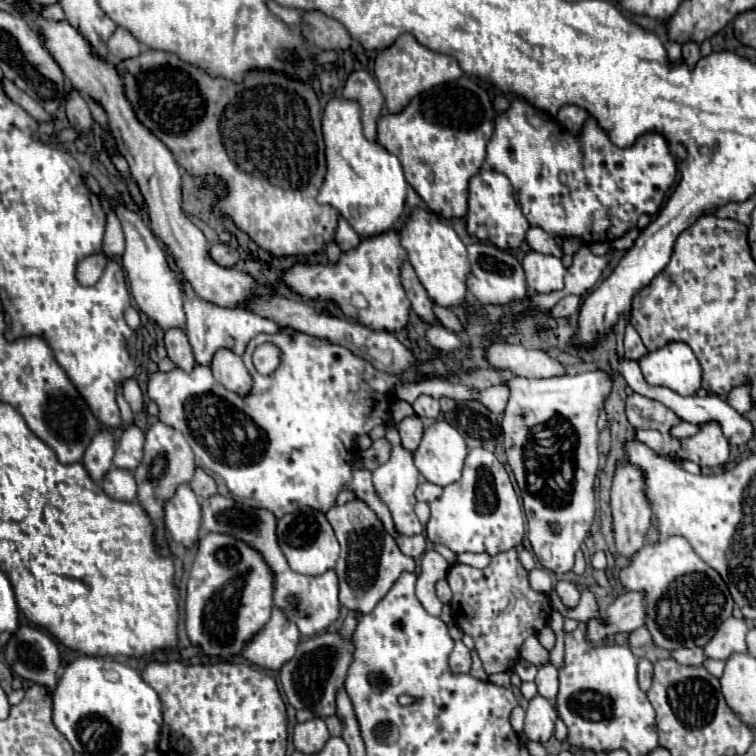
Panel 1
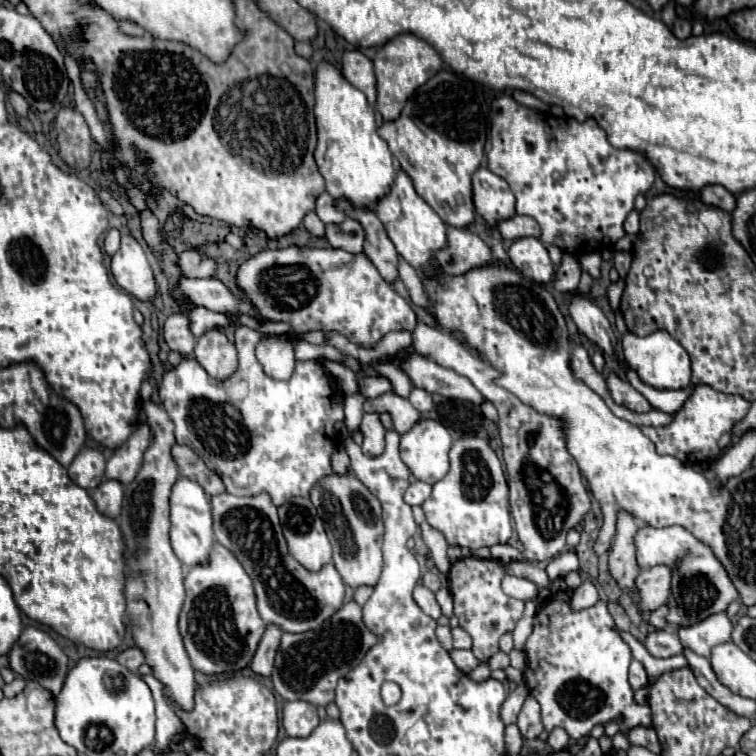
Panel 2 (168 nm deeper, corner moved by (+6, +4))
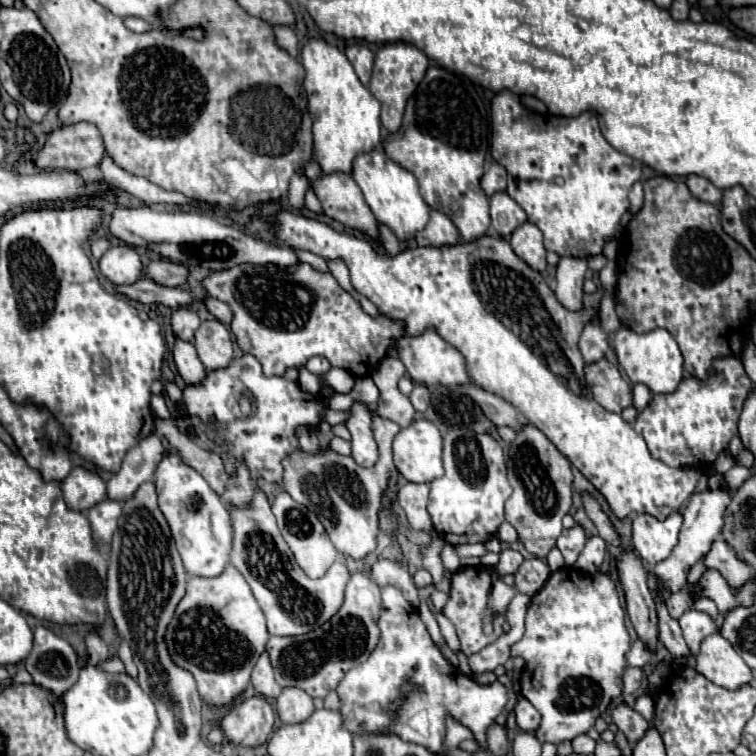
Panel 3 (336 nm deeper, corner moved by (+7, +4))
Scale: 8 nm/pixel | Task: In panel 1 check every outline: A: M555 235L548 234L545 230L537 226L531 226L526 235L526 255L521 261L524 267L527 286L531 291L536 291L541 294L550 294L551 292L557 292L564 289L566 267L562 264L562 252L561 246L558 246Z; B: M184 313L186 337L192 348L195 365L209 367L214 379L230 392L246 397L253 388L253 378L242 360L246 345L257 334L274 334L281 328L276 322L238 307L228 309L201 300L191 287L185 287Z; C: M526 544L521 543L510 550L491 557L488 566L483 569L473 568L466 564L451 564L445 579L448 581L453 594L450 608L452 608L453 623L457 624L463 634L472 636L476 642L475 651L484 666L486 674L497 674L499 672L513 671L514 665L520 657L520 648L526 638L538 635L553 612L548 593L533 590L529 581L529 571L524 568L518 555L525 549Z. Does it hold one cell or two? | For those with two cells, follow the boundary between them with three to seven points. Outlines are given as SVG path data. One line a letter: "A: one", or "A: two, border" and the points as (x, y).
A: two, border (528, 250), (555, 255), (561, 258)
B: two, border (240, 357), (233, 351), (222, 347), (213, 354), (209, 367)
C: one

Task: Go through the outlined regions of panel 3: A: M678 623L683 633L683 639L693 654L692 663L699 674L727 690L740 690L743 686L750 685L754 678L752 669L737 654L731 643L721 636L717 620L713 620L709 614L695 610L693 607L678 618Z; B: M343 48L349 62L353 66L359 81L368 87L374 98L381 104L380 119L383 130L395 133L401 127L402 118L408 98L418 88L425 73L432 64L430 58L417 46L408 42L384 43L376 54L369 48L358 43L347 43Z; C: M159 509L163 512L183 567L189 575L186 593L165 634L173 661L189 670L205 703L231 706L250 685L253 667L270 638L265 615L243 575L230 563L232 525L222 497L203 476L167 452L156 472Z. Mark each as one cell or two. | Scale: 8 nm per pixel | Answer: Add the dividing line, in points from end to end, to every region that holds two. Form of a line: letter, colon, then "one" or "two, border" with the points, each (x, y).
A: two, border (718, 633), (711, 633), (700, 644), (699, 650), (694, 657)
B: two, border (374, 54), (371, 71), (368, 87)
C: two, border (229, 563), (220, 573), (211, 577), (203, 575), (189, 576)

